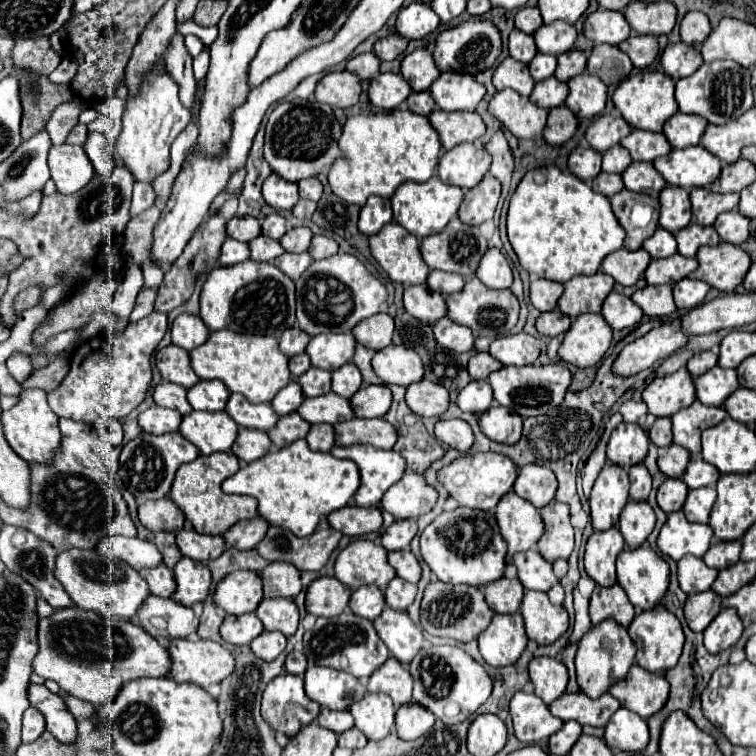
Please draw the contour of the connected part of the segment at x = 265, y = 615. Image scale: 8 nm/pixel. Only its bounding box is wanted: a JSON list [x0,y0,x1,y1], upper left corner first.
[256,598,298,636]

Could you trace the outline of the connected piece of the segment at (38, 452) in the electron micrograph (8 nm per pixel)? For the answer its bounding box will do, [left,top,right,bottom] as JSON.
[2,390,62,464]

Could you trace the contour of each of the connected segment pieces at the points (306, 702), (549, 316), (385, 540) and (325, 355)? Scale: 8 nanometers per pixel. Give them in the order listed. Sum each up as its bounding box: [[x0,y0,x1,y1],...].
[[260,674,320,738],[536,310,572,338],[382,520,418,552],[306,334,356,370]]

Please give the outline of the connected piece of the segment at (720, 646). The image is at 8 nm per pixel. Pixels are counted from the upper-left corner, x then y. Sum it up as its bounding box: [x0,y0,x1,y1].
[704,610,742,654]

